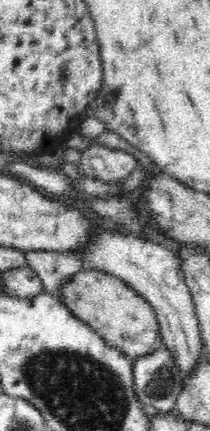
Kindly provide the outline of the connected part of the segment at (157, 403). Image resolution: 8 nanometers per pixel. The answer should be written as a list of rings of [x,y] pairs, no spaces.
[[[165,347],[133,360],[134,391],[147,414],[174,408],[182,389],[181,372],[176,365],[175,357]]]

